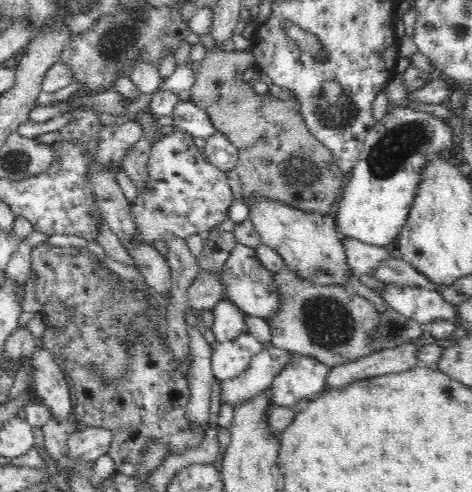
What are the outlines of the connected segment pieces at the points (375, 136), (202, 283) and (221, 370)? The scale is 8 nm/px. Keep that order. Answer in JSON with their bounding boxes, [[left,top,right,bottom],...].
[[335,106,454,246],[187,270,224,311],[211,333,262,380]]

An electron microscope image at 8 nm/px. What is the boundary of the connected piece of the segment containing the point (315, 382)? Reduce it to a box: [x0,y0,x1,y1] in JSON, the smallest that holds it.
[267,351,330,407]

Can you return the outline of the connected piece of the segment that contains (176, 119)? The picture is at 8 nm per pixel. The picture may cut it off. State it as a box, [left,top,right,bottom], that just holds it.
[173,100,214,142]

